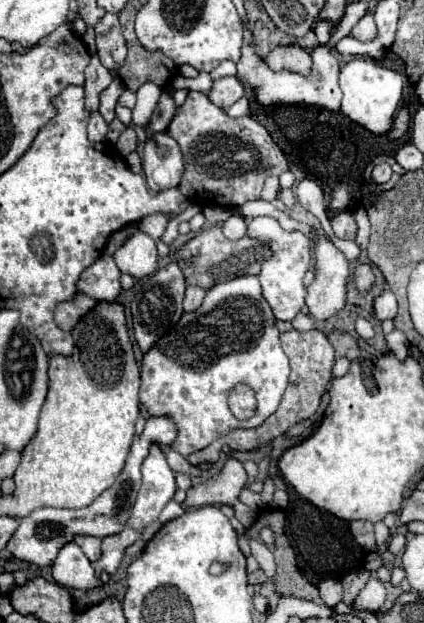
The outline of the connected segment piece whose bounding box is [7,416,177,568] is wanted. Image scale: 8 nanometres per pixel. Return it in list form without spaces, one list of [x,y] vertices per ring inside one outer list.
[[[149,416],[145,430],[141,434],[137,434],[133,438],[131,444],[131,452],[127,456],[125,468],[121,470],[121,474],[117,476],[115,484],[111,488],[107,488],[91,506],[87,508],[79,508],[79,510],[63,510],[63,508],[37,508],[33,510],[29,516],[19,520],[19,528],[15,530],[15,534],[11,536],[7,550],[17,558],[17,560],[25,560],[29,564],[35,564],[39,568],[43,566],[51,566],[57,552],[73,542],[75,536],[95,536],[95,538],[105,538],[105,536],[113,536],[117,532],[121,532],[121,528],[125,526],[125,522],[131,516],[131,508],[135,504],[139,486],[141,486],[141,464],[145,460],[145,456],[149,454],[151,444],[173,444],[177,438],[177,426],[173,424],[171,416]]]

